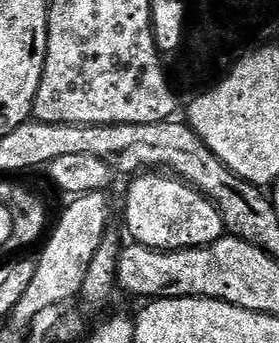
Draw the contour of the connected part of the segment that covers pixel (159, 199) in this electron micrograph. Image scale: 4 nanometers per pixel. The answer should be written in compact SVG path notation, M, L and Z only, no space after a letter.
M144 171L132 181L135 182L127 189L127 206L123 213L127 219L127 229L131 232L130 240L134 244L150 249L200 249L202 245L211 245L224 236L223 220L214 203L178 177L163 171Z

